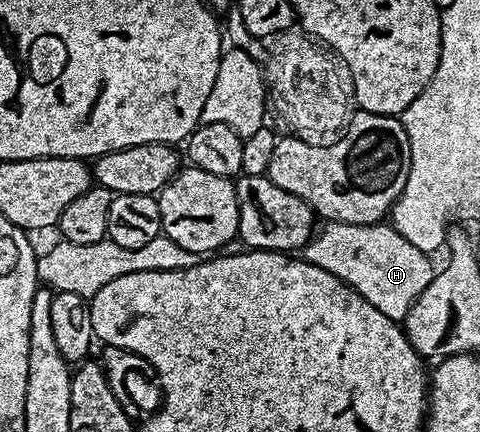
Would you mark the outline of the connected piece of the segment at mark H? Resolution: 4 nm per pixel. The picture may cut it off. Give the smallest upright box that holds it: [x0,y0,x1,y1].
[304,222,432,322]

